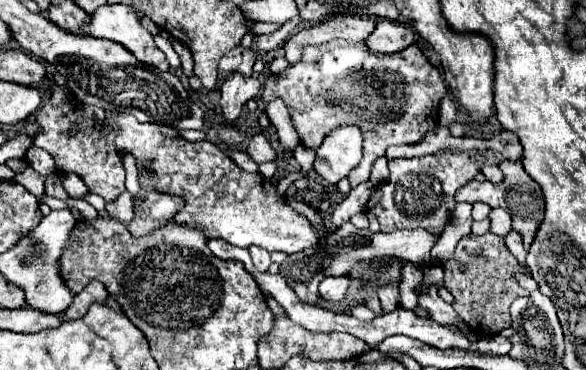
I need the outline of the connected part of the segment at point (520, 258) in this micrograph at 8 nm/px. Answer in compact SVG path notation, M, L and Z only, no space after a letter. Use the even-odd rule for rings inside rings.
M511 230L511 232L505 236L505 246L507 246L509 252L517 258L517 262L527 270L527 264L525 264L527 250L523 248L523 240L521 240L521 236L519 236L515 230Z

